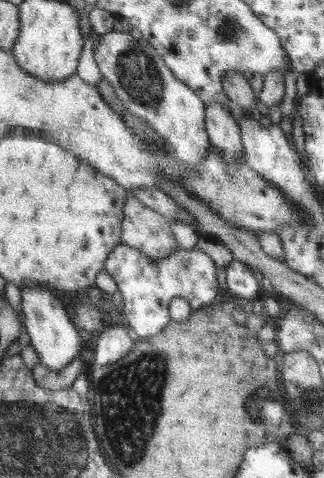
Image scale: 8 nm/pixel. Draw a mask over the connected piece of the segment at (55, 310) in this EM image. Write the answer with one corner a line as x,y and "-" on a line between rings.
46,284
21,287
21,296
24,331
28,333
30,345
39,355
38,363
59,372
60,369
66,368
80,351
78,331
72,325
62,300
58,301

